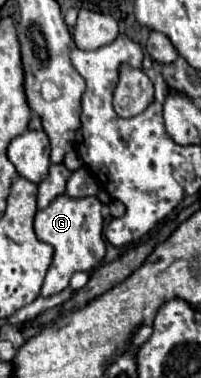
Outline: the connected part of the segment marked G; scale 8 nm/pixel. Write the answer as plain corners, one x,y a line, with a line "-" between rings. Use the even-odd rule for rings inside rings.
67,194
57,196
47,208
35,214
35,234
39,240
55,248
53,262
47,270
41,296
51,296
69,286
69,278
75,272
93,272
105,258
105,240
103,240
103,204
95,196
71,198
-
91,250
95,254
91,254

